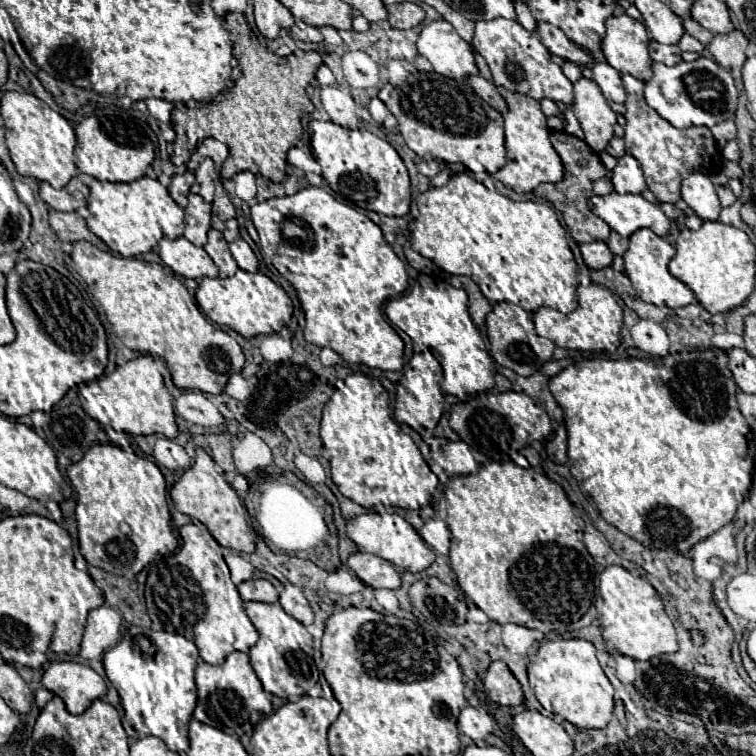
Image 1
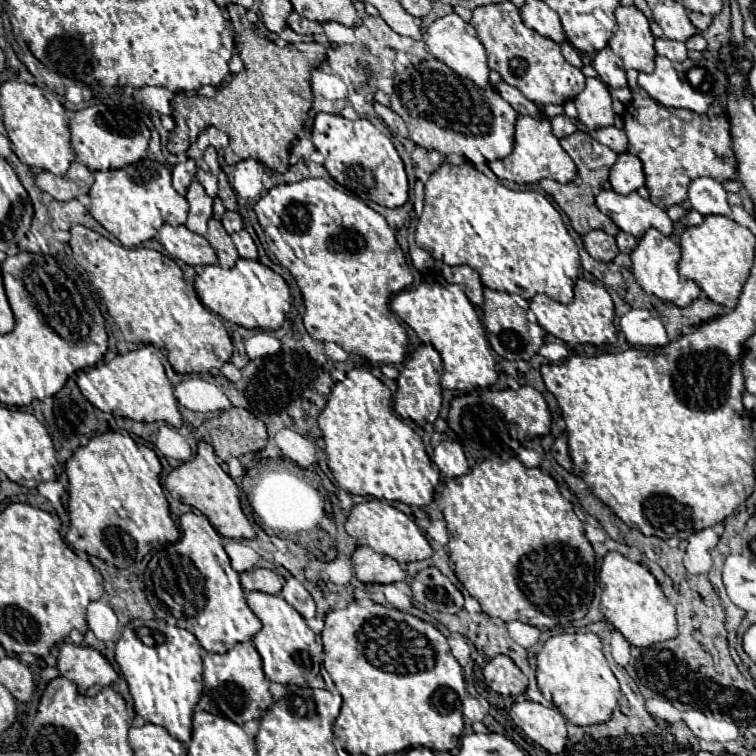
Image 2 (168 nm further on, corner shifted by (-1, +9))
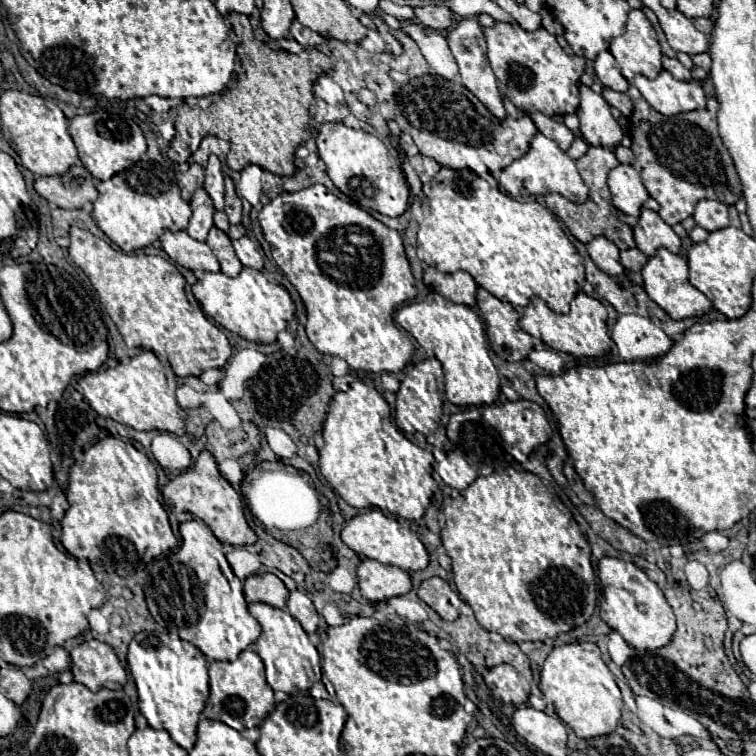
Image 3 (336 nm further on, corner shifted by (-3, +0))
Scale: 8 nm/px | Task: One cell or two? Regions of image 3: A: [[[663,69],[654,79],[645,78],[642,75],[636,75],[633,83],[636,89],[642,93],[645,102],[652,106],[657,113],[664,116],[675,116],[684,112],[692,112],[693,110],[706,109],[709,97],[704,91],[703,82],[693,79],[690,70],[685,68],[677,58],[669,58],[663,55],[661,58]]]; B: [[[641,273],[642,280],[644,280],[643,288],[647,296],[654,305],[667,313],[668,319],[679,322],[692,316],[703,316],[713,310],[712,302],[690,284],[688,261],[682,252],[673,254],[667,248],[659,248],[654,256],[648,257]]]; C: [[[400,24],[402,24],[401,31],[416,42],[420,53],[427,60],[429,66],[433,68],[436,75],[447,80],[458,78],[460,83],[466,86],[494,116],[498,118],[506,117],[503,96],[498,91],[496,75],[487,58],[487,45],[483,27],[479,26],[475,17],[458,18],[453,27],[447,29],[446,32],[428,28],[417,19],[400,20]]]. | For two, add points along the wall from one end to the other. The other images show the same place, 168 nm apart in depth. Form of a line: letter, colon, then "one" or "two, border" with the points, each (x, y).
A: two, border (663, 69), (667, 69), (678, 79), (692, 79)
B: one
C: two, border (445, 32), (446, 43), (458, 69), (458, 77)

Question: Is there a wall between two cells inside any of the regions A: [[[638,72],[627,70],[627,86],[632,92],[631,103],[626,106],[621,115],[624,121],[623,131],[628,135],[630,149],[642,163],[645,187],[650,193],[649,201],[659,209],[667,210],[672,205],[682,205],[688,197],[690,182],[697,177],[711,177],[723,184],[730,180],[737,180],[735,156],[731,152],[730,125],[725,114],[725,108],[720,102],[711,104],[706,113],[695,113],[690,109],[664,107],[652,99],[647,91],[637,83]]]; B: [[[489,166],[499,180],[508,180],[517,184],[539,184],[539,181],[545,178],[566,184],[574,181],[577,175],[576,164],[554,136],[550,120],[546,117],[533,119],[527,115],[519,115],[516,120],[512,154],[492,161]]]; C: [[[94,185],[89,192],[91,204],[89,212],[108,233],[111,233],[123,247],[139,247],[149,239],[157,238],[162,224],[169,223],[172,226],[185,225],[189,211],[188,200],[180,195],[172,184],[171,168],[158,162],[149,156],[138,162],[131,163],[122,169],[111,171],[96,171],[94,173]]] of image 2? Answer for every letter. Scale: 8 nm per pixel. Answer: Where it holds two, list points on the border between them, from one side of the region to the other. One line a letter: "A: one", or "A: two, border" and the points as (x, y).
A: one
B: one
C: one

